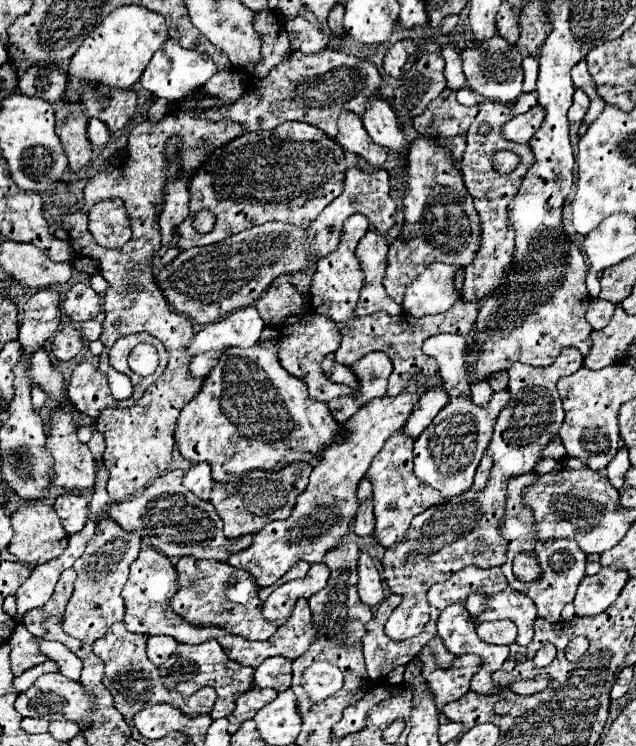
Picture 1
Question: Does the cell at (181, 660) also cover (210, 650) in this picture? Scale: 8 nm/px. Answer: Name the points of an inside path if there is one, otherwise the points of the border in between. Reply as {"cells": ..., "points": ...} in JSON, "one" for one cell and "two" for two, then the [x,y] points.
{"cells":"one","points":[[195,656]]}

